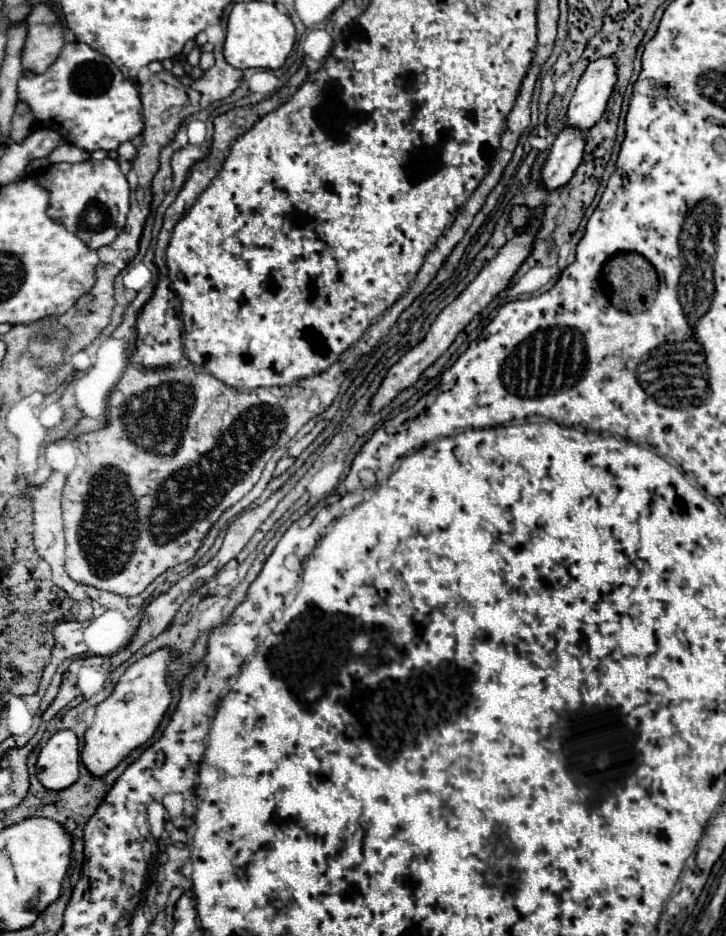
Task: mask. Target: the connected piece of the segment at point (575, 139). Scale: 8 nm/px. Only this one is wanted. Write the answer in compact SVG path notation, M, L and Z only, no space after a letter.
M569 126L563 128L555 144L551 146L549 158L543 166L543 184L549 190L565 186L571 180L573 172L583 160L585 144L587 144L587 132Z

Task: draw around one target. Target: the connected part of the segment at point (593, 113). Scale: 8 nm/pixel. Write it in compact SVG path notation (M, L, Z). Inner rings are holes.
M599 58L591 62L577 84L565 124L577 124L577 128L593 128L599 122L615 84L615 58Z

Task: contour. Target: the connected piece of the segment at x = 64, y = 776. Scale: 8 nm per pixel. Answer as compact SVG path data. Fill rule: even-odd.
M71 730L55 732L37 760L37 778L45 788L63 790L79 778L79 738Z

